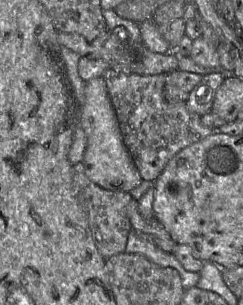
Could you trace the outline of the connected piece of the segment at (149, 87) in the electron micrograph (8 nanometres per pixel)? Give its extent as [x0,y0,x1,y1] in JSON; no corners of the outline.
[102,68,219,182]

